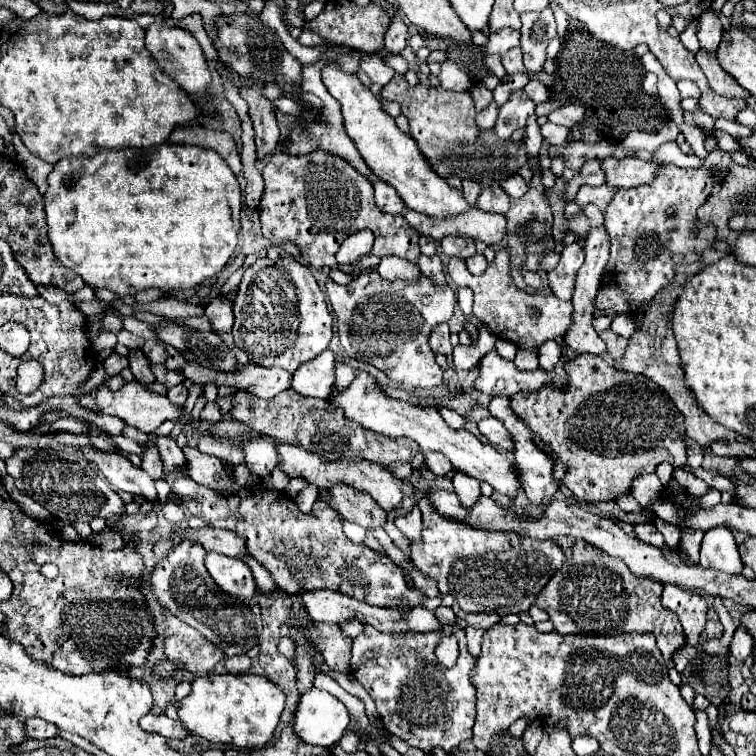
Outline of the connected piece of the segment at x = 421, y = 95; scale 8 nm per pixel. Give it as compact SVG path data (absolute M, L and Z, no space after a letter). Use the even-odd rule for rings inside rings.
M395 74L383 88L381 98L401 104L401 112L409 120L411 138L433 164L433 170L443 178L457 174L461 178L473 178L483 186L491 186L495 180L499 182L505 176L515 174L527 160L521 144L511 144L509 140L497 138L491 130L479 130L475 126L475 106L469 92L429 88L425 84L409 88L405 78Z

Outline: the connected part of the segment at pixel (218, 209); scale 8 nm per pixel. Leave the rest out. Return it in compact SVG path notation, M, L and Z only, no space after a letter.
M163 142L153 148L121 148L121 150L105 150L99 152L93 158L73 158L73 160L59 160L53 170L47 176L47 192L45 192L45 212L47 212L47 224L49 224L49 240L53 244L53 252L59 258L59 262L77 272L89 286L95 288L107 288L115 292L117 296L133 296L141 290L155 288L161 292L173 292L173 290L191 290L203 284L207 278L219 274L225 264L229 262L231 254L237 246L237 232L239 232L239 214L241 214L241 198L243 190L237 180L237 176L231 172L231 168L217 156L213 150L197 148L197 146L181 146Z

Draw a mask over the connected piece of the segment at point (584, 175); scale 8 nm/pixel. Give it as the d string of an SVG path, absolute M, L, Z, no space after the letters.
M587 160L581 166L579 174L569 182L569 186L565 190L565 198L571 200L573 198L573 192L577 192L577 188L581 184L589 184L589 186L601 186L601 184L605 184L605 172L603 172L599 160Z

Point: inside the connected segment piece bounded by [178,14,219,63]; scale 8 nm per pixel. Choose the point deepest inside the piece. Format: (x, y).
(193, 23)

